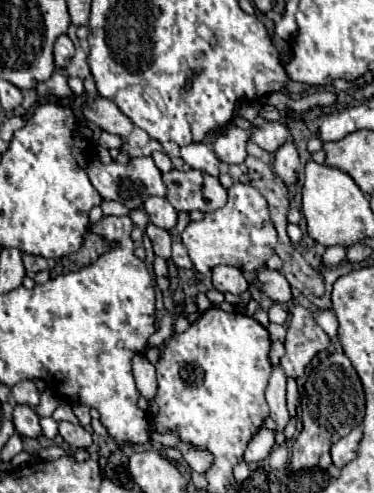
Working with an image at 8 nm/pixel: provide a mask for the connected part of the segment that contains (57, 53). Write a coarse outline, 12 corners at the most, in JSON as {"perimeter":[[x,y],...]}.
{"perimeter":[[68,35],[54,43],[54,67],[68,67],[74,45]]}

